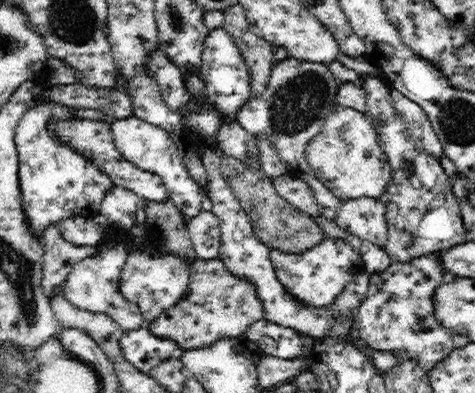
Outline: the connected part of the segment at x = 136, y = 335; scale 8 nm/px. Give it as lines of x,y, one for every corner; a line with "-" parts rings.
141,327
126,330
120,344
125,358
146,374
164,359
177,356
180,351
176,340
154,336
149,328

